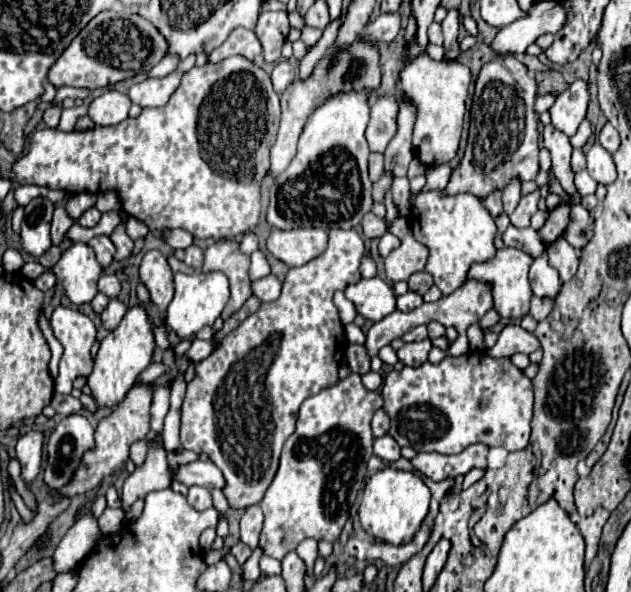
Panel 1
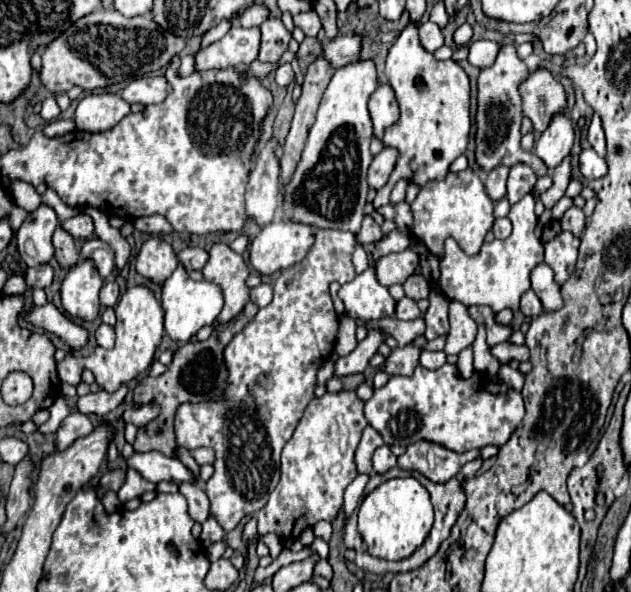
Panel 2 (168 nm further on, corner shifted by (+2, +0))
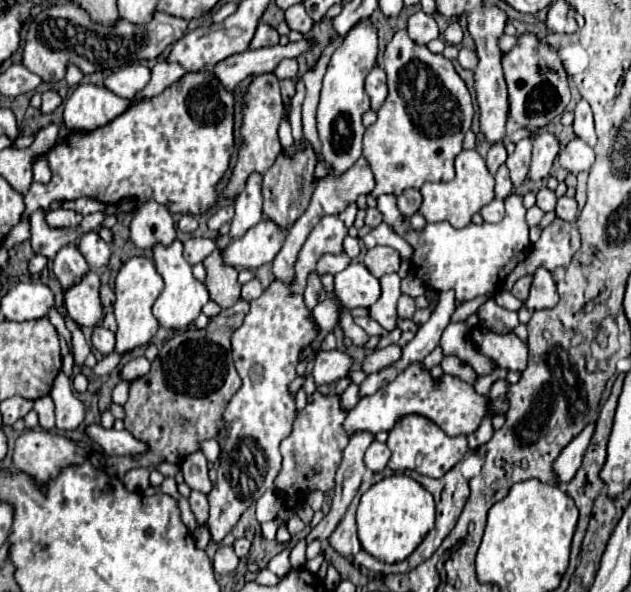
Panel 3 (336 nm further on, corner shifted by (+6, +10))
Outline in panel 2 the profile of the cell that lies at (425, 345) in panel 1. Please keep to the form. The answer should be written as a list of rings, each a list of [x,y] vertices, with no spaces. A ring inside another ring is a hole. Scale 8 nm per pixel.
[[[407,344],[405,348],[395,348],[395,350],[391,350],[389,358],[385,360],[383,370],[389,376],[397,376],[397,374],[411,376],[415,366],[419,364],[419,354],[421,354],[421,348],[417,348],[413,344]]]

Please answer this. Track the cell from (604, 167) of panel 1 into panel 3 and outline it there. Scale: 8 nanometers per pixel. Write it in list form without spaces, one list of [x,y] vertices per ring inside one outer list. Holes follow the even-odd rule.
[[[581,138],[571,140],[559,152],[559,164],[573,174],[589,170],[593,166],[593,162],[595,162],[595,150],[587,142],[583,142]]]

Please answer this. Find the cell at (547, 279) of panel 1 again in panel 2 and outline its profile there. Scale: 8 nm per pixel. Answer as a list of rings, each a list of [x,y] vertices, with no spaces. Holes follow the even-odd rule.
[[[537,264],[531,272],[531,290],[543,304],[545,312],[555,312],[563,306],[559,286],[553,280],[553,270],[547,264]]]

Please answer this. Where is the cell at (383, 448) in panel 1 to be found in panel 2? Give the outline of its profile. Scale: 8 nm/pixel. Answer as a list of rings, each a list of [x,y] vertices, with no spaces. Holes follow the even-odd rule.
[[[381,446],[377,448],[377,452],[373,454],[373,470],[377,474],[385,474],[387,470],[391,470],[397,464],[397,458],[393,456],[393,452],[389,450],[389,446]]]

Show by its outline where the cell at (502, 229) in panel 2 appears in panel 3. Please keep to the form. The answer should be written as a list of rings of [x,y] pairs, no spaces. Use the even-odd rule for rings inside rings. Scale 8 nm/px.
[[[493,200],[491,204],[487,204],[487,206],[481,210],[481,216],[483,216],[485,222],[501,222],[501,218],[505,216],[503,200]]]

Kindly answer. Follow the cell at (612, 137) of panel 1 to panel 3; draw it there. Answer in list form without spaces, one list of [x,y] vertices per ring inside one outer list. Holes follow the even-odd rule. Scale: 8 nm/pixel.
[[[581,100],[577,106],[575,106],[575,122],[573,122],[573,128],[575,128],[575,134],[585,140],[589,146],[595,146],[597,144],[597,136],[595,136],[595,128],[593,128],[593,112],[591,112],[591,106],[587,100]]]

